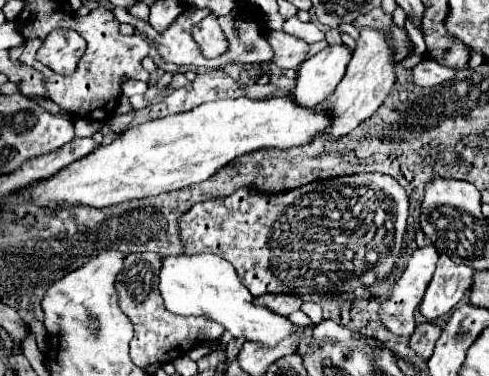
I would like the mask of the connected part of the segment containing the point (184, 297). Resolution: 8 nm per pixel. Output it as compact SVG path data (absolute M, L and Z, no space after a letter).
M214 254L198 256L166 256L162 258L160 268L160 294L166 308L172 314L180 316L208 316L214 322L222 324L232 336L262 342L264 346L274 346L278 340L284 340L294 332L294 324L286 316L278 316L268 308L252 304L252 294L246 292L246 286L238 280L230 262Z

